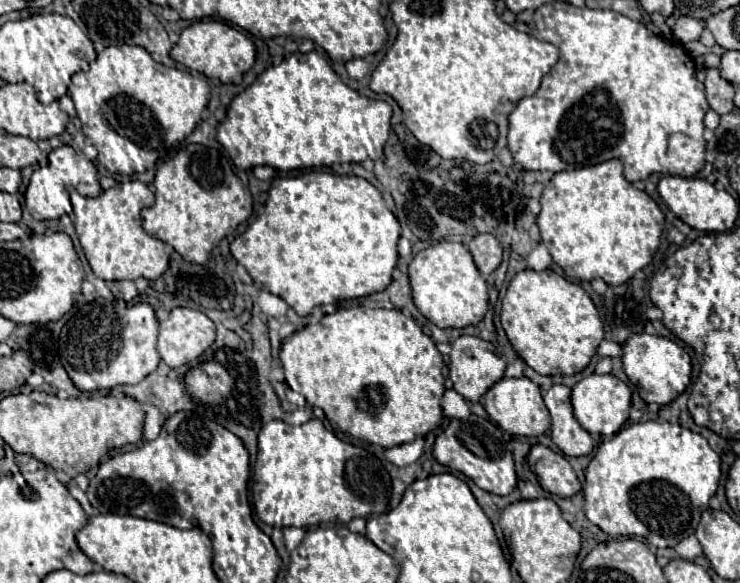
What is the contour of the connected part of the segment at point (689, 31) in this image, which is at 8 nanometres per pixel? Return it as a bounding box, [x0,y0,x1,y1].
[673,16,703,44]

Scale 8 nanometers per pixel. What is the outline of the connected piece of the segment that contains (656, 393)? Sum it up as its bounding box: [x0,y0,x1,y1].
[623,334,691,406]

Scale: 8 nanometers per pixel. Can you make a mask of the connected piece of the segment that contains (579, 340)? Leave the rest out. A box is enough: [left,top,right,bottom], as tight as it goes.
[501,270,605,376]

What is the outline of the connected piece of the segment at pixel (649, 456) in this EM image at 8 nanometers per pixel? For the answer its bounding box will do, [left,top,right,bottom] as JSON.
[583,422,721,548]

